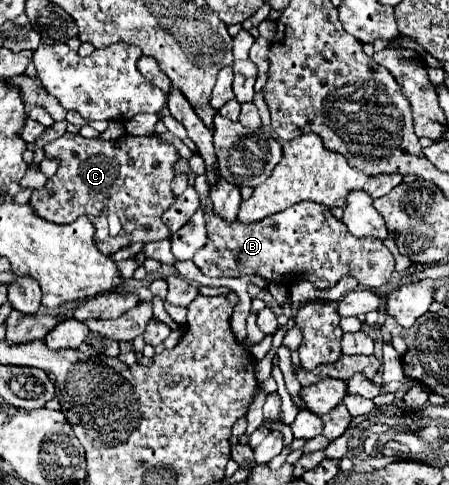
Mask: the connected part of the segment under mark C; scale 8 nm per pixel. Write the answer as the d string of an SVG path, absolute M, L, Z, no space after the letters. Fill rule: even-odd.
M64 133L60 139L44 145L44 153L46 153L46 157L58 159L60 167L58 167L56 175L50 177L42 189L32 191L30 205L38 217L52 221L52 223L66 223L66 221L78 219L80 215L86 215L92 221L92 225L96 227L96 235L94 235L96 245L104 255L112 255L118 249L128 247L130 243L136 243L136 241L148 243L148 241L170 239L170 229L164 227L160 217L176 199L172 193L170 181L174 179L172 165L176 163L176 159L180 155L172 145L166 145L156 135L148 135L148 137L124 135L114 141L104 141L104 139L86 139L82 135ZM112 213L120 217L122 229L110 229L108 217Z

